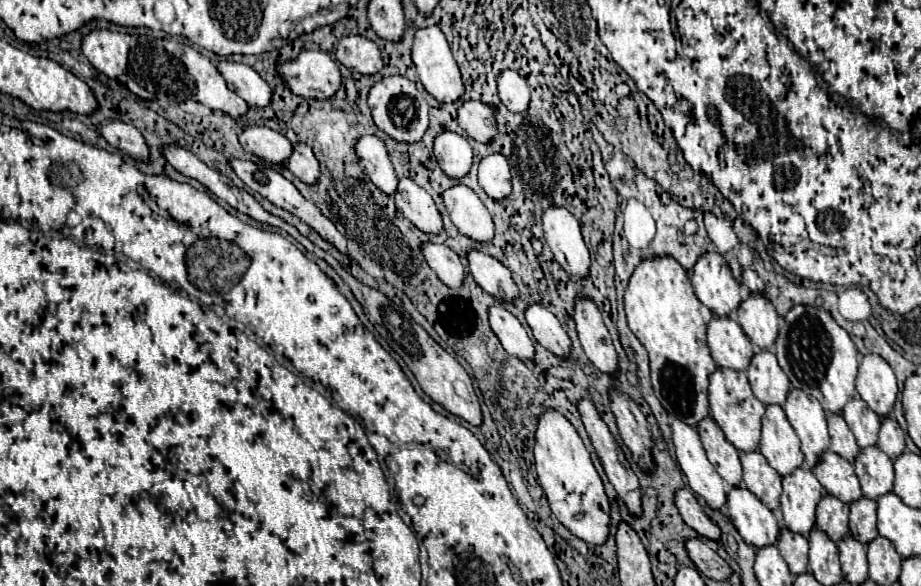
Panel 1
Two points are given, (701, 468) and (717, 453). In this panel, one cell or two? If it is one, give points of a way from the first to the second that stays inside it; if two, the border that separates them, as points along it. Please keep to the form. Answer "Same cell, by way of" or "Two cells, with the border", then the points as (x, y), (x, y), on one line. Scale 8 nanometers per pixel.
Two cells, with the border (696, 427), (708, 460), (716, 468), (718, 474), (724, 478), (725, 483), (729, 483), (730, 486)

